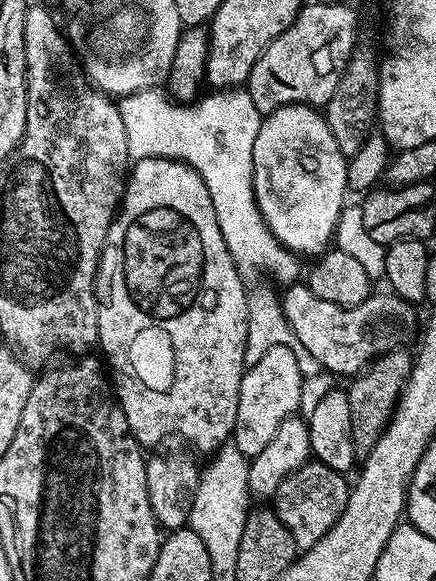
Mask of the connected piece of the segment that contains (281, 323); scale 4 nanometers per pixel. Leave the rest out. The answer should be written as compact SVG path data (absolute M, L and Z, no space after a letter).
M153 89L139 91L123 96L118 106L122 113L122 125L126 128L126 149L129 160L138 159L179 159L189 163L194 170L206 181L206 189L210 189L210 199L214 201L214 213L218 213L218 229L222 229L222 237L230 249L230 257L240 274L240 280L248 288L248 344L244 354L245 368L258 365L262 357L270 349L285 347L294 353L298 361L298 369L304 377L314 377L321 371L318 357L313 357L298 341L298 336L284 316L280 304L280 295L272 287L263 283L264 275L273 275L280 285L291 285L301 278L301 256L282 246L274 237L274 233L266 225L260 206L256 204L254 193L254 137L258 137L260 111L254 109L254 101L250 101L247 89L216 89L211 92L209 99L201 98L191 105L174 105L163 90Z

